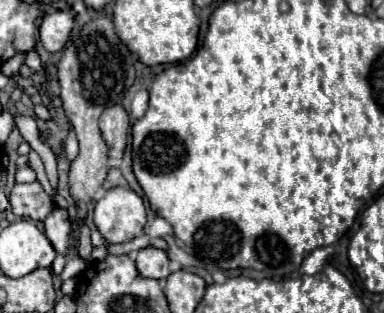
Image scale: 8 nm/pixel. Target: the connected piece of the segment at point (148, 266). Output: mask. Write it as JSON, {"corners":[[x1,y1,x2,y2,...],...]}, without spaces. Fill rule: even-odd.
{"corners":[[144,248,138,252,138,258,136,258,138,274,154,280,164,280,170,274,168,264,170,264,168,254,160,248]]}

